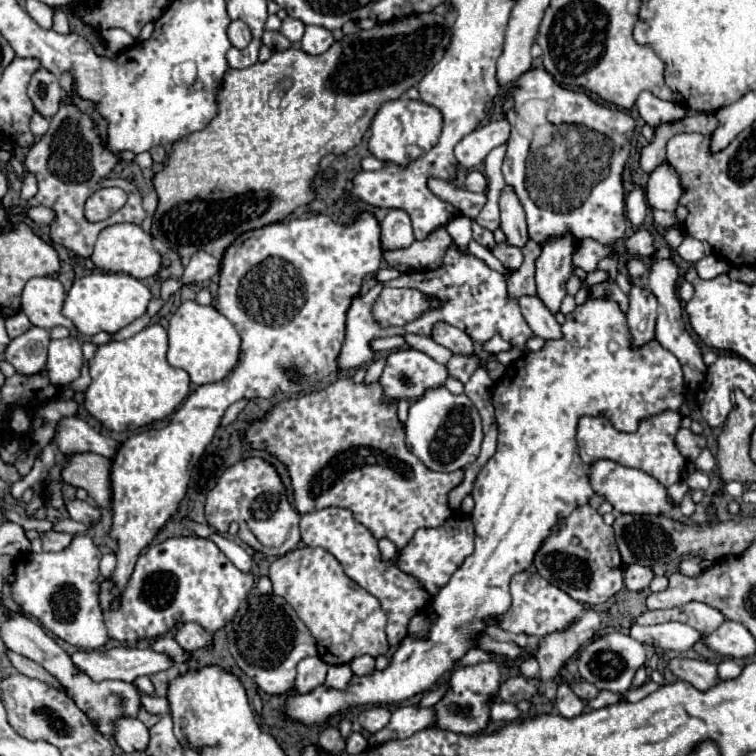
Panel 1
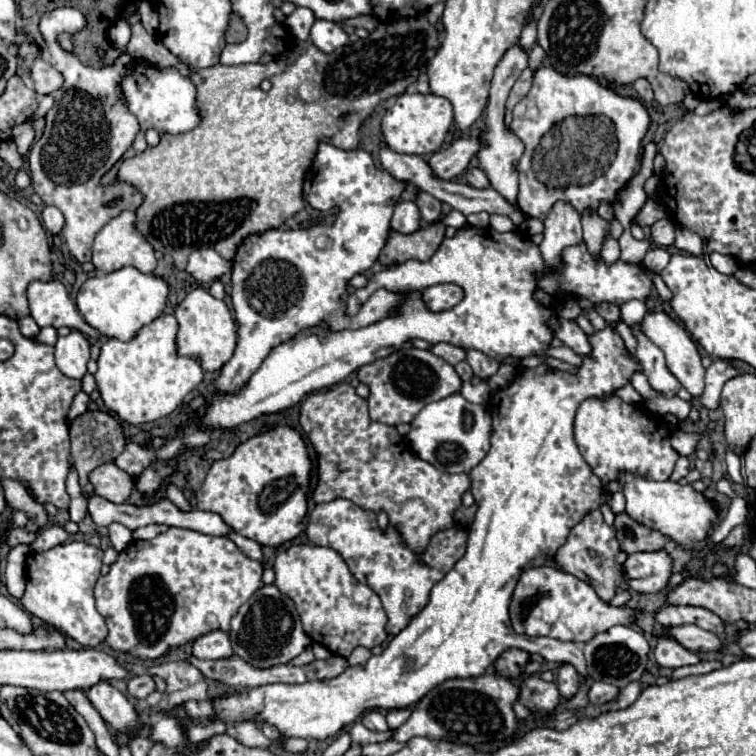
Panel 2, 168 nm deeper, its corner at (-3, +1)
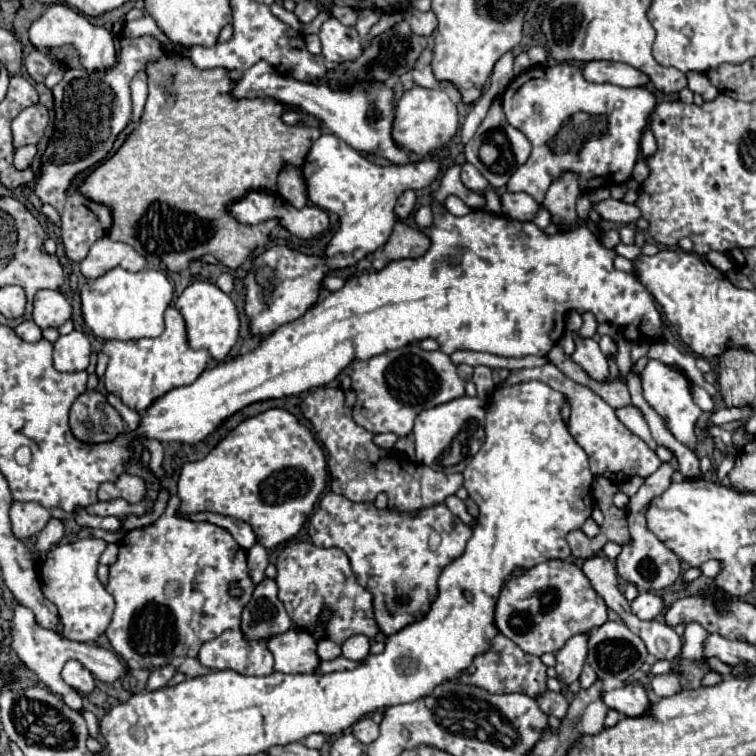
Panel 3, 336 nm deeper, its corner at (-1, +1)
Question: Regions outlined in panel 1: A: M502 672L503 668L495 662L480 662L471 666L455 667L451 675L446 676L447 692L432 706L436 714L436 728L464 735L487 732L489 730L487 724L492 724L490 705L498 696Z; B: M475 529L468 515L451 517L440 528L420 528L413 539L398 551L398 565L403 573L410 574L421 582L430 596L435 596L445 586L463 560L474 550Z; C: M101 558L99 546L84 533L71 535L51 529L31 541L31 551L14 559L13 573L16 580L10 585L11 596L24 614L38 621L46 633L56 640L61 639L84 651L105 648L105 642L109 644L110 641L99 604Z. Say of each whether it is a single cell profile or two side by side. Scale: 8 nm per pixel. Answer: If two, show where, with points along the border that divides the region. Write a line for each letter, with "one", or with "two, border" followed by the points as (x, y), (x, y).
A: one
B: one
C: two, border (73, 535), (68, 544), (59, 551), (29, 551)

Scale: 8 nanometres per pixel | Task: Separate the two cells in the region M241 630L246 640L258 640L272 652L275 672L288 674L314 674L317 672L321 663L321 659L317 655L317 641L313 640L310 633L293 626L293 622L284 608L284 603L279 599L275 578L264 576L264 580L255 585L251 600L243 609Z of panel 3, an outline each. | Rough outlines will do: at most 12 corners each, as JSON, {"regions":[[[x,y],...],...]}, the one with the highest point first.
{"regions":[[[264,576],[243,609],[242,634],[266,644],[293,627],[275,578]],[[295,627],[265,646],[275,672],[314,674],[317,641]]]}

